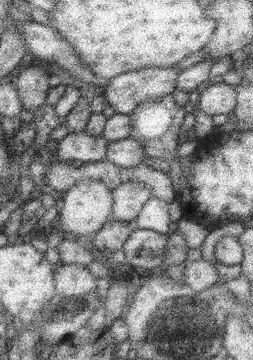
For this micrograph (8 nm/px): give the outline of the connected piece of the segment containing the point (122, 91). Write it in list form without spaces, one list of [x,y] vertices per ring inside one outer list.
[[[144,67],[106,80],[100,91],[114,114],[128,117],[140,103],[170,94],[176,77],[177,71],[173,67]]]

